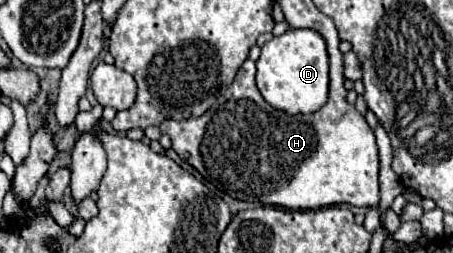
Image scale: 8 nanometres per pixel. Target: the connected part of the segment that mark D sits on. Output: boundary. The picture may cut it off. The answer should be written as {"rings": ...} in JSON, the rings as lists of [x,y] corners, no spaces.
{"rings":[[[287,30],[261,48],[257,60],[257,88],[263,98],[287,114],[311,114],[327,102],[329,62],[323,36],[315,30]]]}

